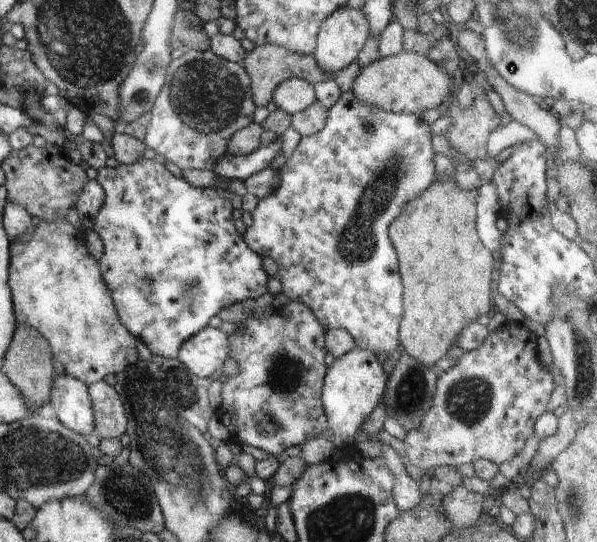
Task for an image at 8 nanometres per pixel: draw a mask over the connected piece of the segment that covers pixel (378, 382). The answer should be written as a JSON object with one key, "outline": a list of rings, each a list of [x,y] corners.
{"outline":[[[355,347],[349,353],[334,359],[325,374],[321,405],[327,413],[327,425],[333,435],[330,441],[335,449],[342,447],[345,442],[352,441],[354,435],[373,413],[373,409],[383,401],[387,378],[373,351]]]}

